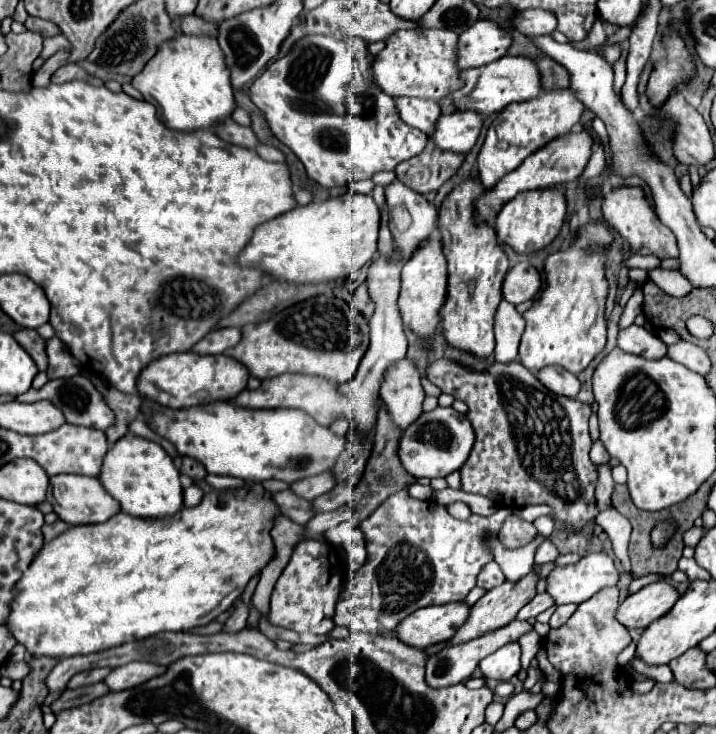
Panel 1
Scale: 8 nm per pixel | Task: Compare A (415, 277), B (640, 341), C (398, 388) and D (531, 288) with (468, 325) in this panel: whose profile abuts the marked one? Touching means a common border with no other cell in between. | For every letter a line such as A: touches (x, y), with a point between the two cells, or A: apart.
A: touches (446, 278)
B: apart
C: apart
D: touches (502, 283)

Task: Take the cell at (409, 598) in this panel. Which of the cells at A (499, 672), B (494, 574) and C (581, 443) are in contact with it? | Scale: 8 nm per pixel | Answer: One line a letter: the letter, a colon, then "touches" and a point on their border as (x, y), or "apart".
A: apart
B: touches (480, 571)
C: touches (505, 507)

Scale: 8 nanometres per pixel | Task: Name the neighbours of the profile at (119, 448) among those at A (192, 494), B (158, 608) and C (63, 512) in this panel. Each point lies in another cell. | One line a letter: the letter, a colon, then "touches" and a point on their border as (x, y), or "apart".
A: touches (183, 492)
B: touches (151, 517)
C: touches (108, 493)

